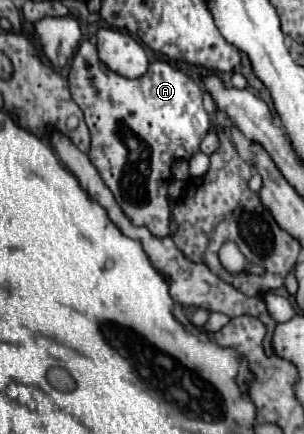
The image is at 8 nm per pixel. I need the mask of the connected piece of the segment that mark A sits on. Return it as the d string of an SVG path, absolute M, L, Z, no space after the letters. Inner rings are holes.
M85 40L81 42L69 70L69 86L75 104L83 110L87 128L91 132L91 150L89 158L99 170L103 182L115 194L115 200L121 204L123 212L135 226L147 226L157 238L169 236L171 228L171 210L167 200L167 184L171 180L171 164L177 158L191 158L199 150L199 142L209 130L209 116L203 108L203 90L201 86L181 70L169 66L167 62L153 62L143 74L143 78L123 78L113 70L107 70L97 56L97 48Z

